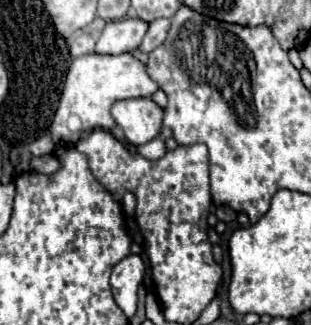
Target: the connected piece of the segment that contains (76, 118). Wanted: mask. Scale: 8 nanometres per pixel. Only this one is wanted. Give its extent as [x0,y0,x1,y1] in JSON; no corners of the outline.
[50,54,158,146]

